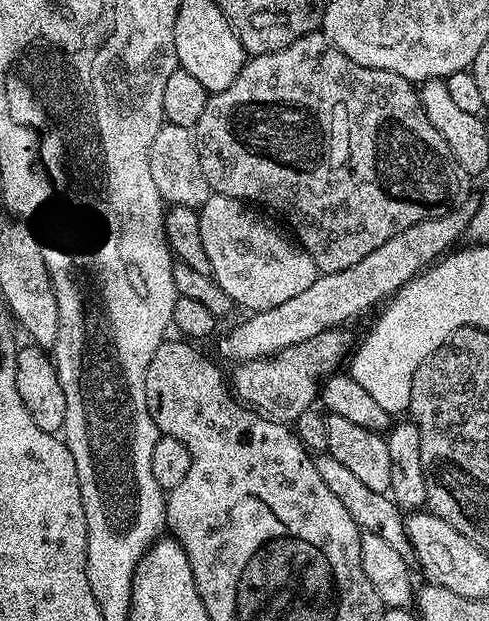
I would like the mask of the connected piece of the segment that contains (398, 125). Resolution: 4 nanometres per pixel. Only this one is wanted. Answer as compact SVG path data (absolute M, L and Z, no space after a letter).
M309 32L304 38L296 38L284 50L276 50L272 54L250 56L246 65L236 74L236 82L228 86L228 90L220 90L211 95L204 106L204 114L200 114L200 122L192 129L196 150L200 154L200 166L204 166L204 178L208 178L211 189L217 195L231 196L251 205L263 204L274 212L279 212L290 223L289 231L293 239L316 262L319 273L348 270L348 266L356 266L360 258L372 254L376 246L384 246L388 238L400 234L400 230L408 230L408 226L416 226L416 222L424 222L428 218L436 218L445 212L451 212L467 199L470 192L471 177L466 175L460 162L448 150L448 142L440 138L440 130L428 122L418 97L418 88L411 81L400 78L400 74L392 74L388 70L376 70L368 66L360 66L352 62L322 32Z

